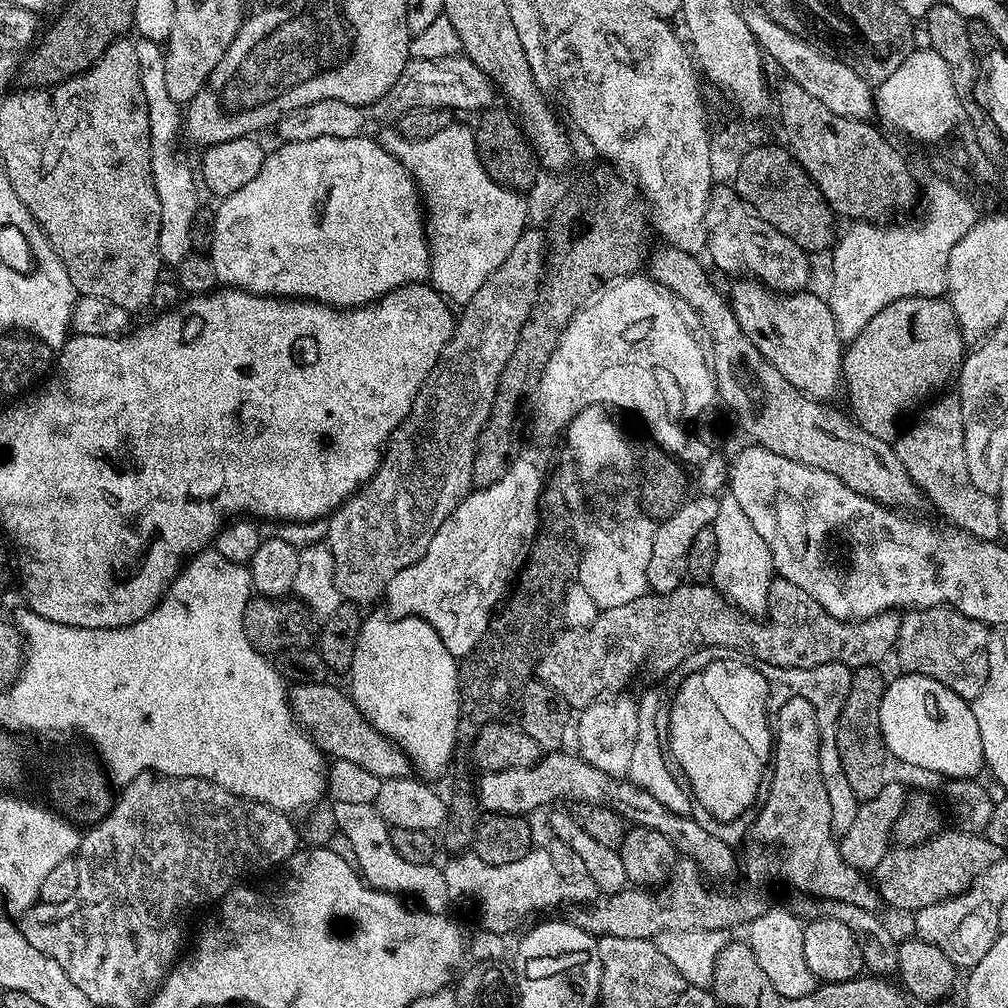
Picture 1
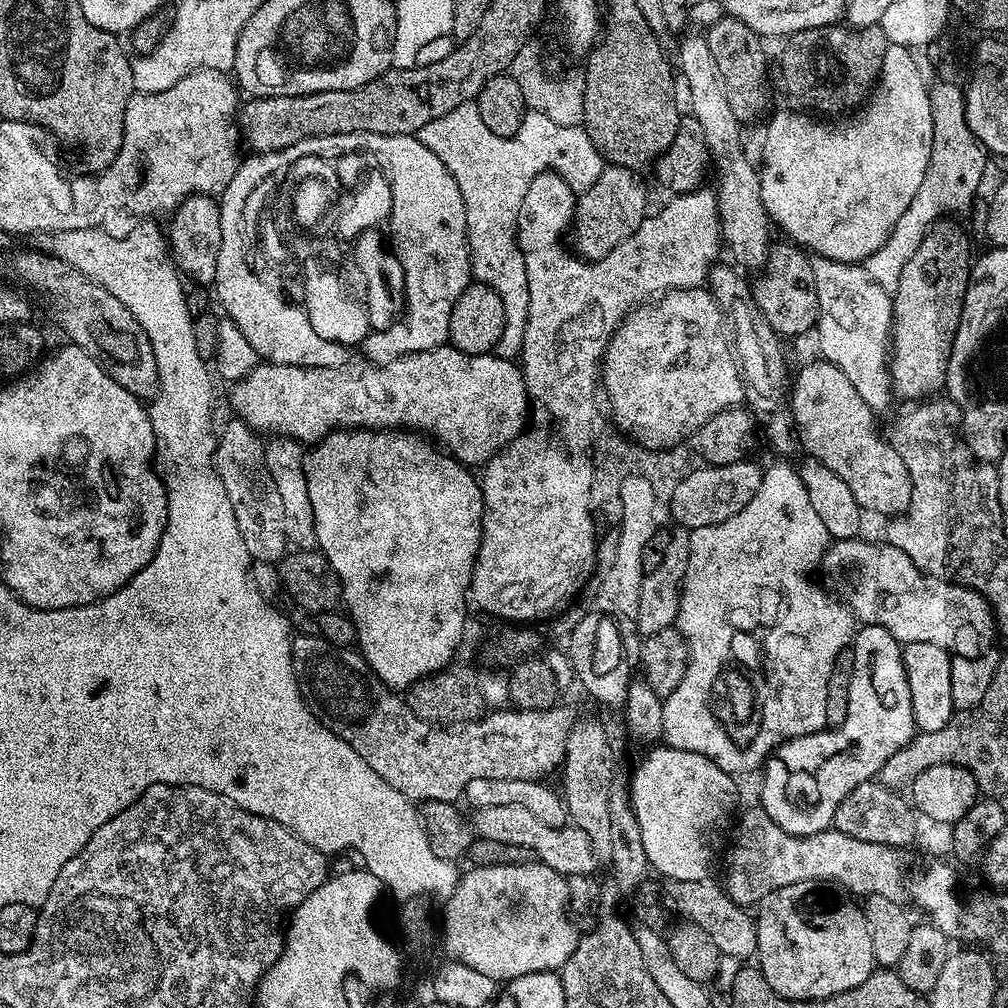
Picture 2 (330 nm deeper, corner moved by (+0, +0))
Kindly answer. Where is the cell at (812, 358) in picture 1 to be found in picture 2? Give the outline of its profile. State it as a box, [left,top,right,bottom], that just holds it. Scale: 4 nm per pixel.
[790,358,910,518]

